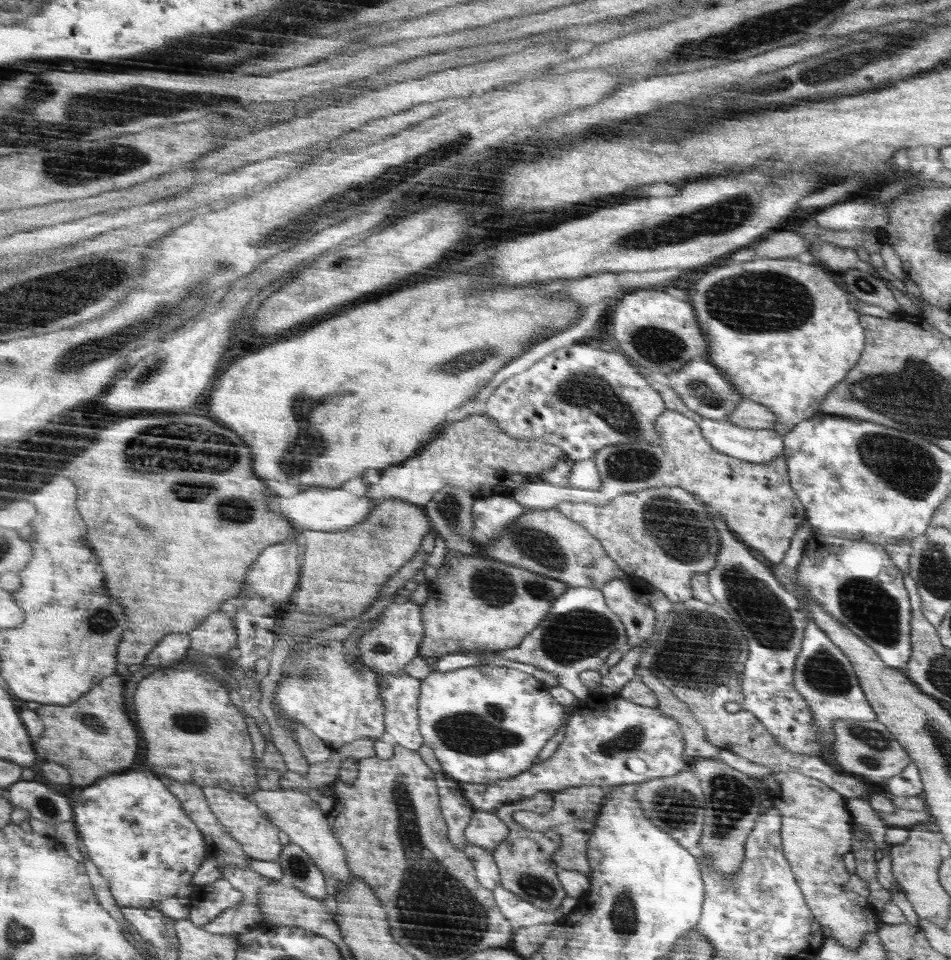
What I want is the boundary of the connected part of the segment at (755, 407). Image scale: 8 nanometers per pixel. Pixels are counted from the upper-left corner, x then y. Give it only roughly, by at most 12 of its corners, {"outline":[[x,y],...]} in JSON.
{"outline":[[750,399],[723,419],[739,428],[777,426],[775,412]]}

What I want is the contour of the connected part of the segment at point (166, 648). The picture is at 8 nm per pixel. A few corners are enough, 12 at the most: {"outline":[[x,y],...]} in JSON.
{"outline":[[187,632],[168,634],[144,665],[174,664],[193,646]]}

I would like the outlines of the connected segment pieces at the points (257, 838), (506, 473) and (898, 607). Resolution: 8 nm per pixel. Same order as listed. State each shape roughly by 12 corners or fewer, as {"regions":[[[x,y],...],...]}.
{"regions":[[[205,787],[212,811],[252,859],[277,861],[278,828],[256,803]],[[488,414],[454,422],[365,495],[426,505],[545,482],[559,446]],[[813,532],[797,584],[892,669],[911,655],[903,571]]]}

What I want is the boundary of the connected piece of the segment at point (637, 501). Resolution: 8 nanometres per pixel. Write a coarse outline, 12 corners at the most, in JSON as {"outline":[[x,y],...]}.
{"outline":[[678,486],[562,502],[628,577],[674,603],[719,531]]}

